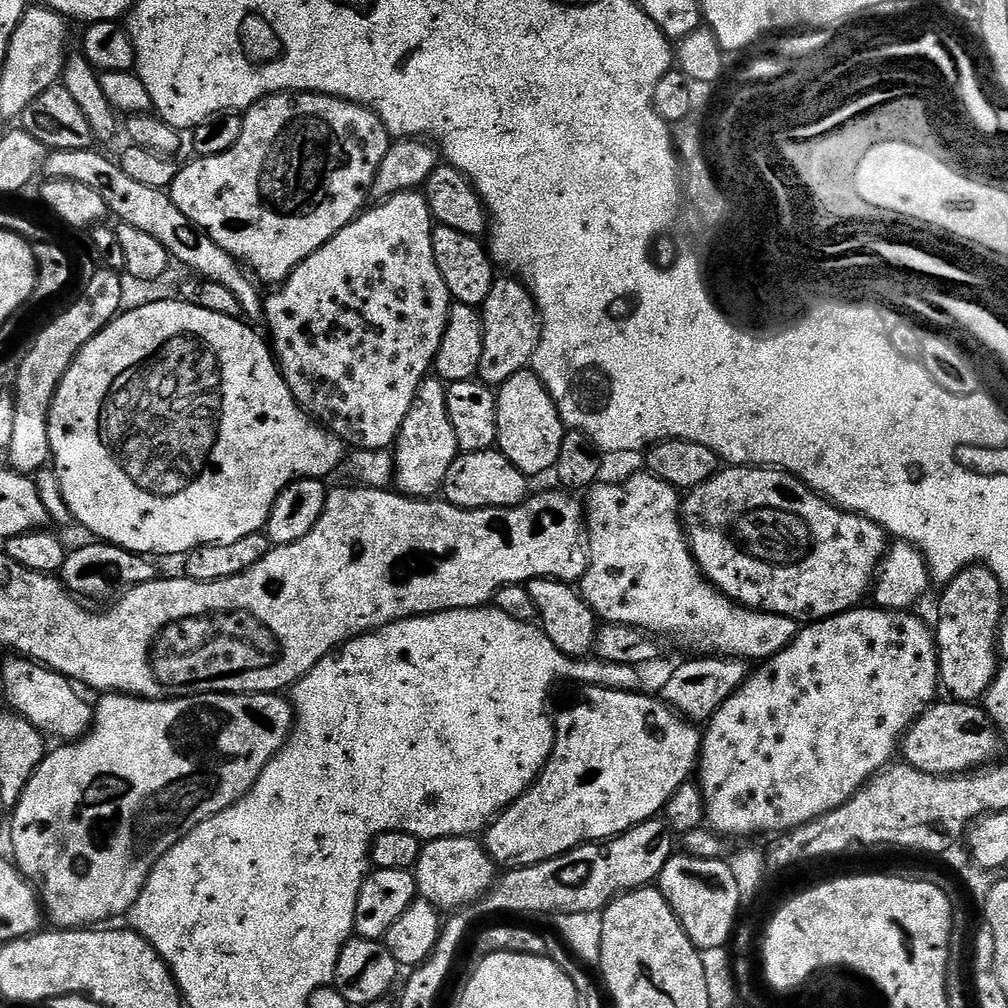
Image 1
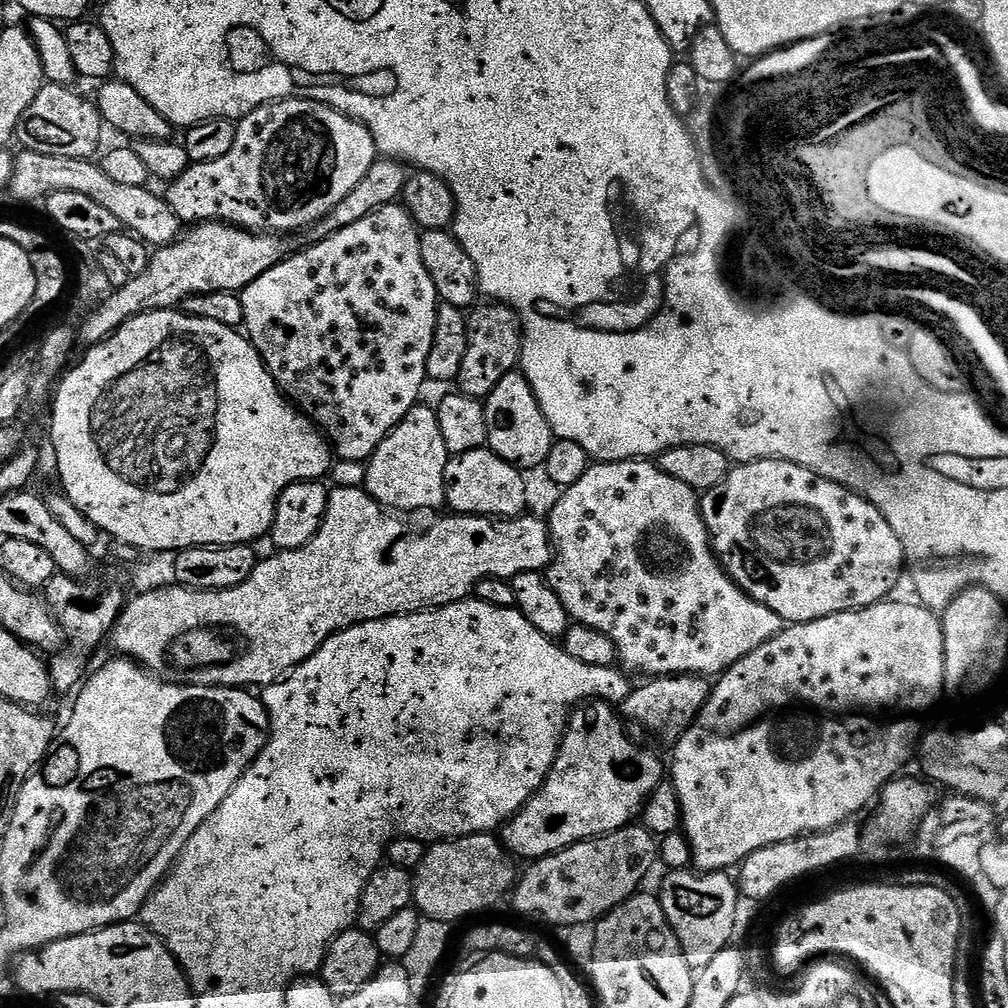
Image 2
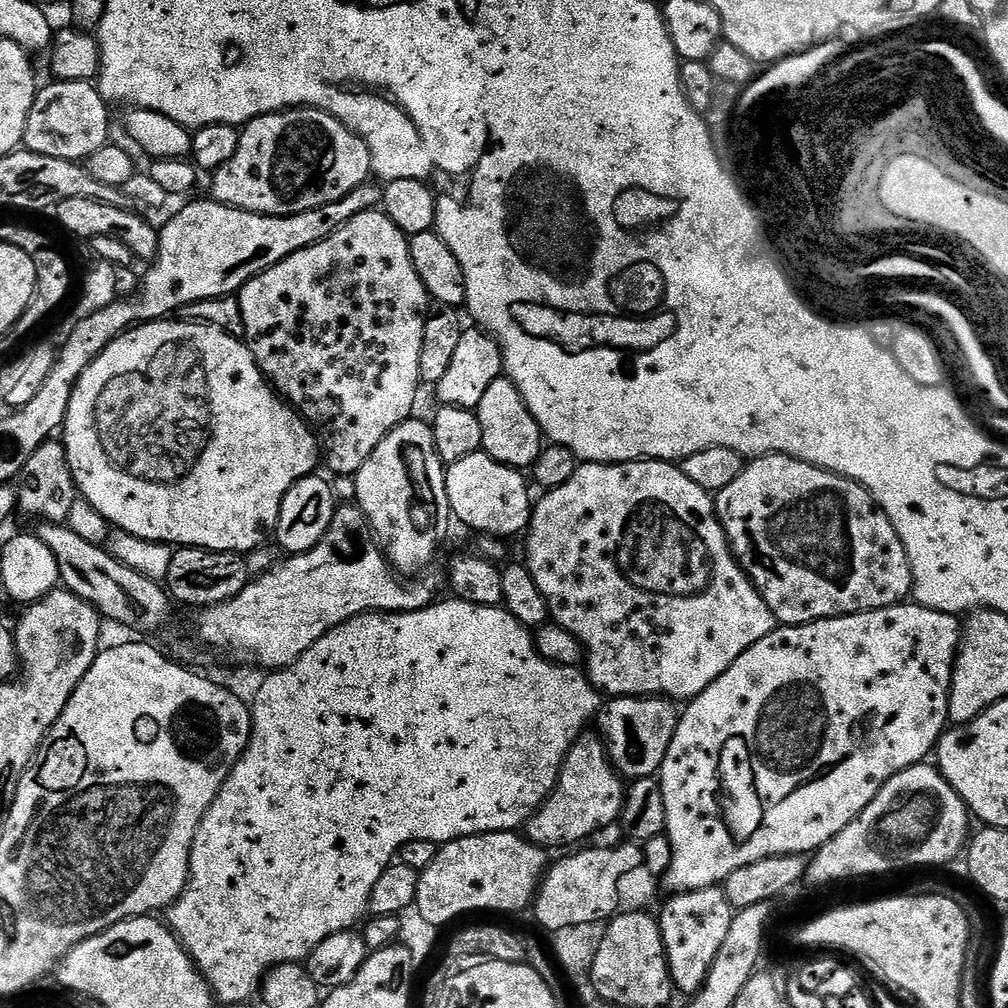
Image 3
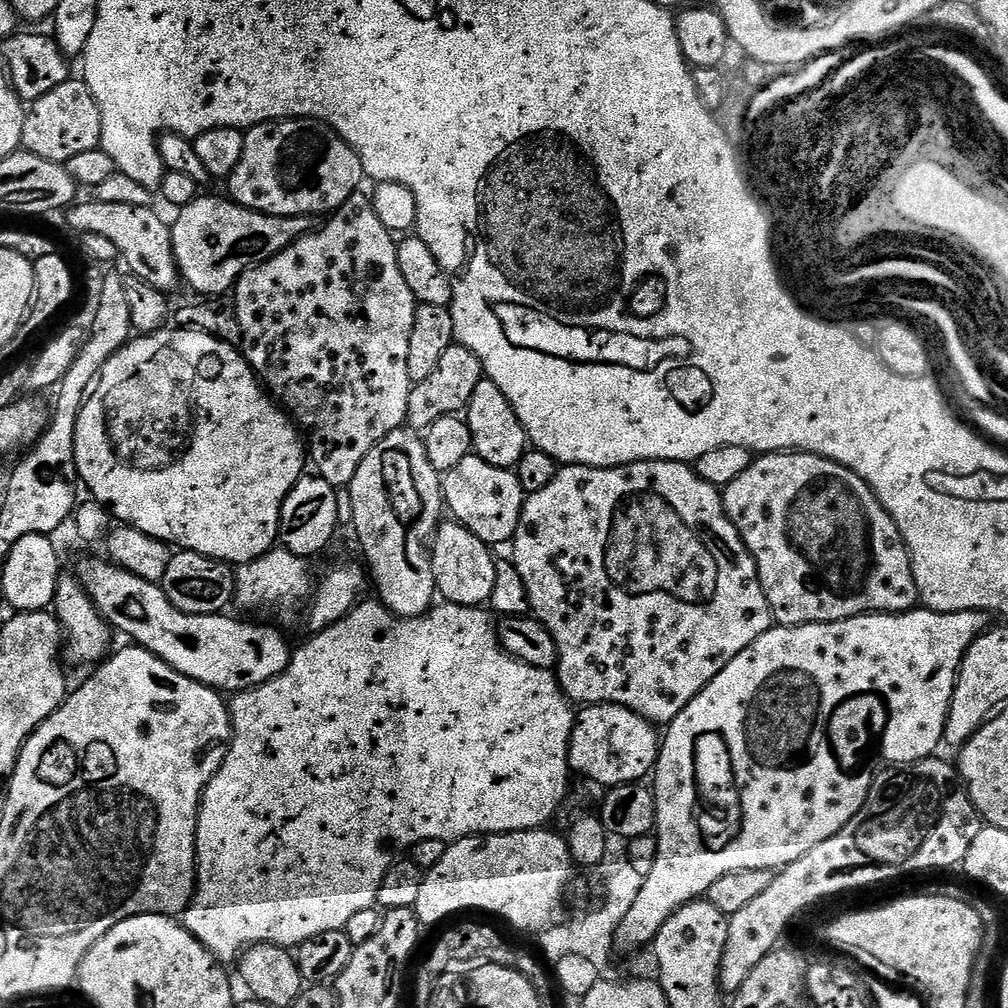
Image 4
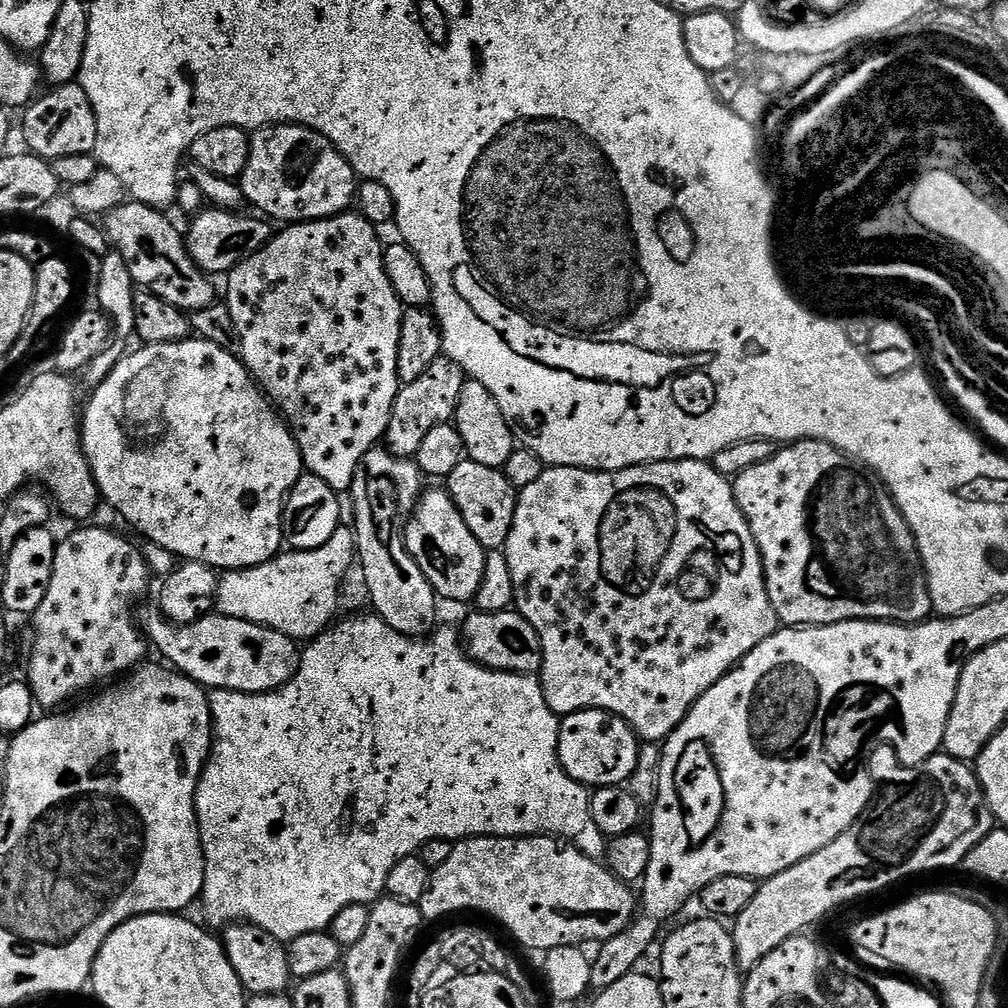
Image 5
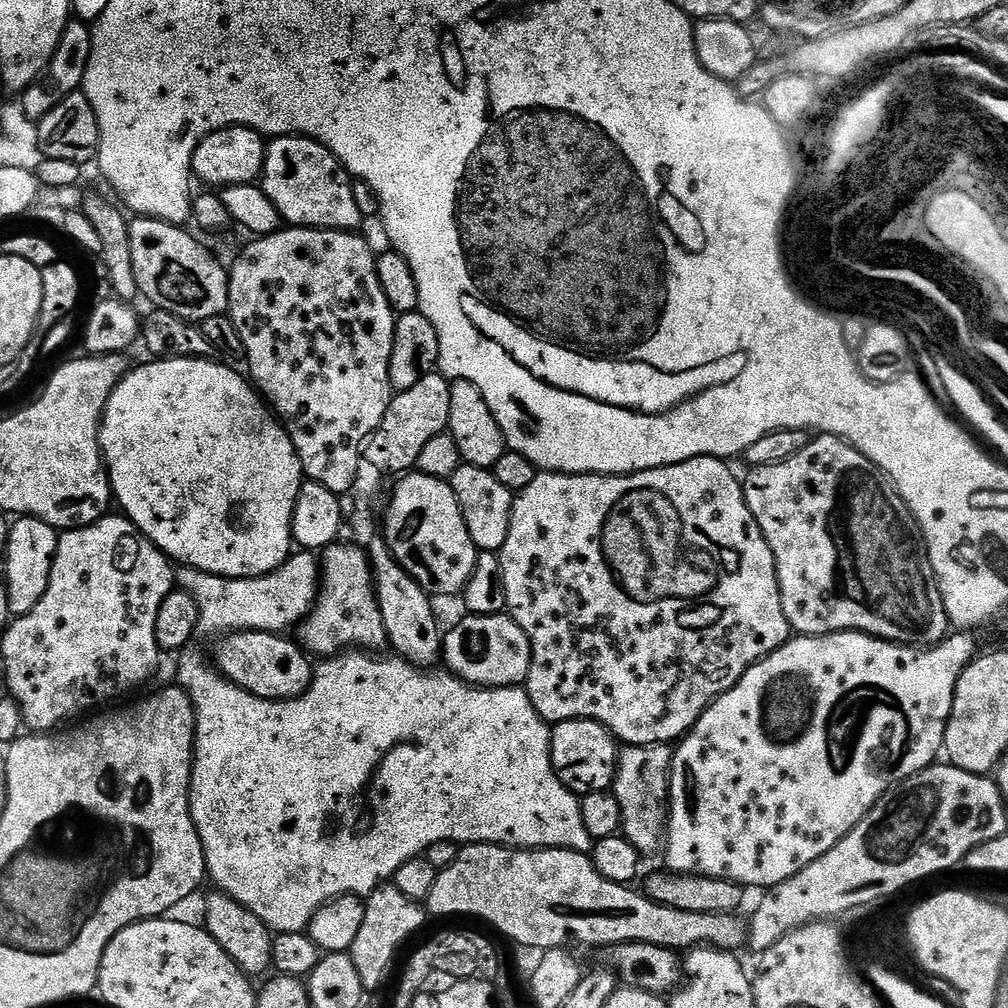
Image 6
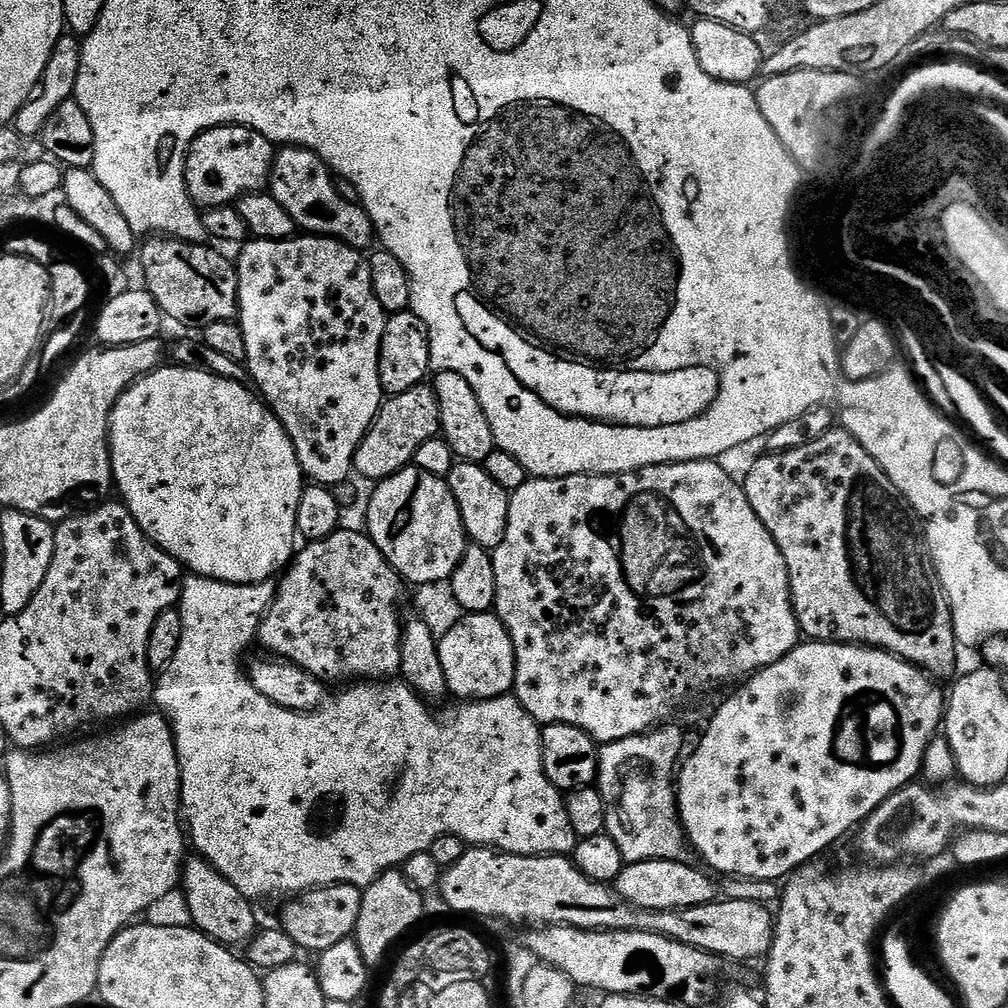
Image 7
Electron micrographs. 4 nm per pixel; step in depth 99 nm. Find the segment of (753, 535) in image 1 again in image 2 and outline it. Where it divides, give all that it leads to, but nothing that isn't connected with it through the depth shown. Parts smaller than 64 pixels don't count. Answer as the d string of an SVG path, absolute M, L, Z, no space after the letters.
M755 460L749 464L733 467L725 480L718 482L718 486L714 486L709 492L703 493L700 500L700 513L706 522L706 530L712 540L712 548L716 551L716 556L724 568L724 573L745 594L750 598L754 598L754 602L762 602L762 606L774 610L774 614L778 614L781 621L788 624L814 622L818 618L826 618L830 614L853 612L859 608L869 608L887 601L891 597L888 595L895 590L896 583L900 580L900 575L905 575L906 572L902 542L898 538L898 534L894 534L894 529L890 526L890 522L886 522L886 518L878 510L878 506L874 506L865 496L860 496L858 493L853 492L846 485L822 478L818 474L806 470L806 466L798 466L794 462Z

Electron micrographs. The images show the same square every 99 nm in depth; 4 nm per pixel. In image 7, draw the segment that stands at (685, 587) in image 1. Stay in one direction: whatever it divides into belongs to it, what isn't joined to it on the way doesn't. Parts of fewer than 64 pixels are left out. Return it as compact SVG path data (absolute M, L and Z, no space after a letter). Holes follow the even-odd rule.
M687 460L681 464L659 464L650 468L639 468L636 472L530 478L522 486L518 486L516 492L509 495L506 538L502 538L498 547L491 549L496 583L494 611L497 618L506 626L516 655L515 698L535 718L537 724L578 726L583 732L590 734L597 745L614 743L616 740L650 732L663 725L669 718L675 717L672 715L679 708L686 707L691 700L706 695L711 688L720 688L731 680L739 681L762 668L769 668L774 662L782 659L790 649L796 647L802 633L796 624L796 615L792 609L792 591L782 554L766 526L762 526L758 514L754 514L754 506L750 506L746 498L743 483L739 479L735 480L720 464L723 463L716 460ZM644 494L660 500L666 506L668 514L672 514L672 520L674 516L680 520L680 528L688 538L682 572L690 572L690 578L686 576L686 580L680 580L688 582L688 594L680 592L674 596L666 596L666 592L662 592L664 596L656 596L648 594L650 590L646 590L644 586L646 574L650 572L650 560L646 552L650 550L646 546L646 516L644 506L640 504ZM610 546L616 550L616 558L614 554L608 554Z

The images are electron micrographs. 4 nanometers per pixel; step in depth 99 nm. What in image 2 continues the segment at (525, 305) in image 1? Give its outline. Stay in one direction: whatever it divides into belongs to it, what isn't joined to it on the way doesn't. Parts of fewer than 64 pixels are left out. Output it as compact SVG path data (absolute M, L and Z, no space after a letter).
M484 302L471 309L468 316L468 345L466 358L458 381L459 391L466 396L486 398L506 378L506 374L517 371L520 363L520 319L516 311L507 304Z

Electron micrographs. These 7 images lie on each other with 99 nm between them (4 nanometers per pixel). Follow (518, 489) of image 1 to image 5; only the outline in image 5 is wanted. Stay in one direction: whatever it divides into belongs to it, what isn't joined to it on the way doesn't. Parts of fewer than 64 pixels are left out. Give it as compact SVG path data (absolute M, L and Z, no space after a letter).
M467 458L446 477L446 491L452 497L454 506L462 514L462 522L470 526L470 534L478 538L478 542L486 550L503 549L504 543L514 522L516 513L517 488L499 468L482 466L482 462L474 462Z

